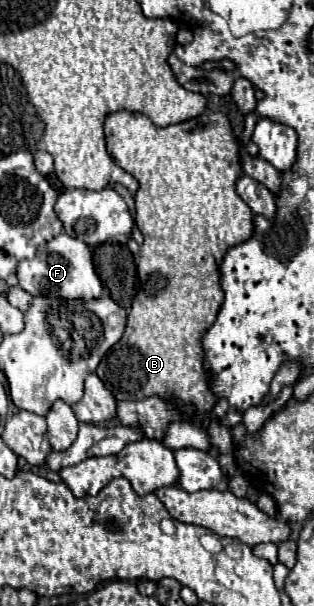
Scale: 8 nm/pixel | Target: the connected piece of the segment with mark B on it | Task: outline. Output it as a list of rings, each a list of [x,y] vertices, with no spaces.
[[[127,110],[107,116],[105,138],[107,150],[115,164],[139,180],[139,190],[135,194],[135,222],[137,228],[143,232],[145,242],[139,250],[137,262],[141,290],[133,300],[123,338],[107,354],[107,366],[103,362],[103,382],[119,402],[161,396],[195,404],[195,408],[209,416],[205,420],[205,430],[211,444],[221,450],[217,458],[221,470],[229,478],[237,476],[239,468],[233,462],[233,440],[229,428],[213,416],[217,396],[213,394],[209,376],[203,368],[201,338],[213,326],[217,312],[223,304],[219,264],[229,248],[249,240],[253,234],[255,214],[235,192],[235,184],[239,176],[243,176],[243,168],[239,164],[239,140],[233,136],[231,122],[223,112],[205,112],[199,118],[159,128],[145,114]]]

